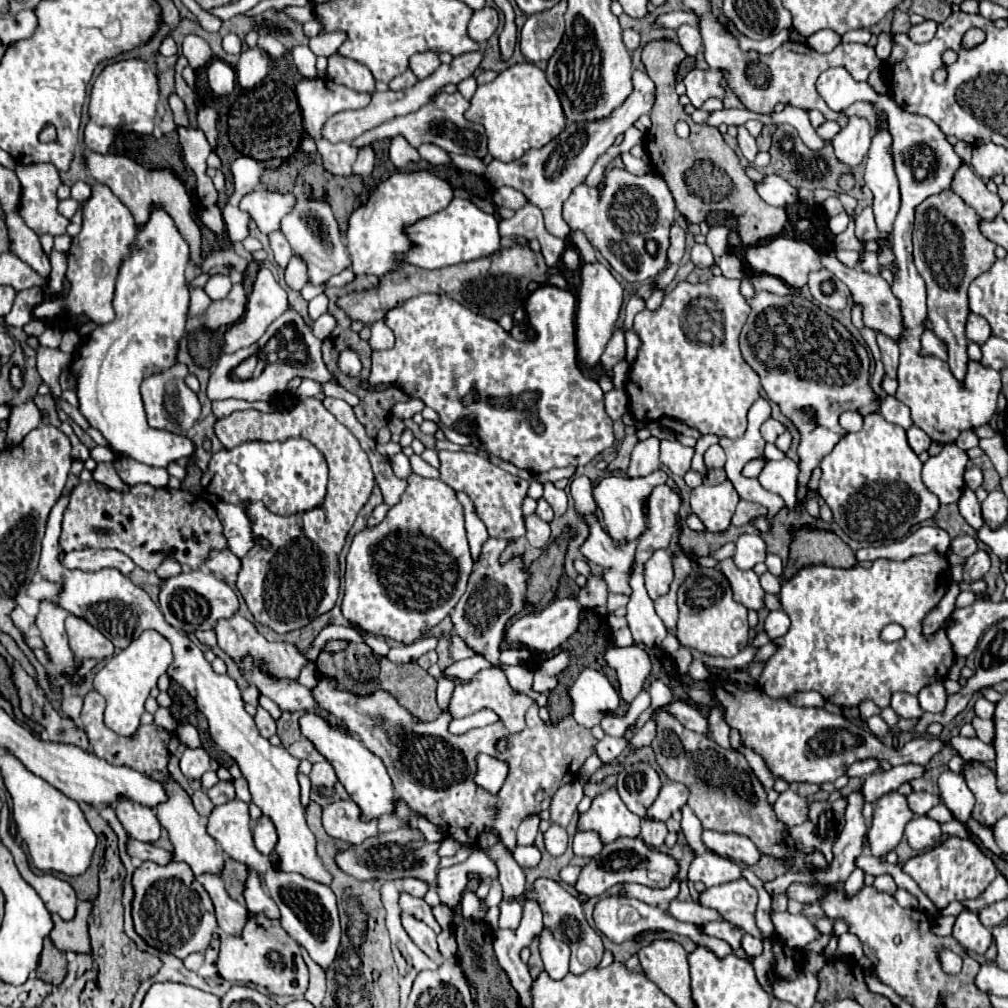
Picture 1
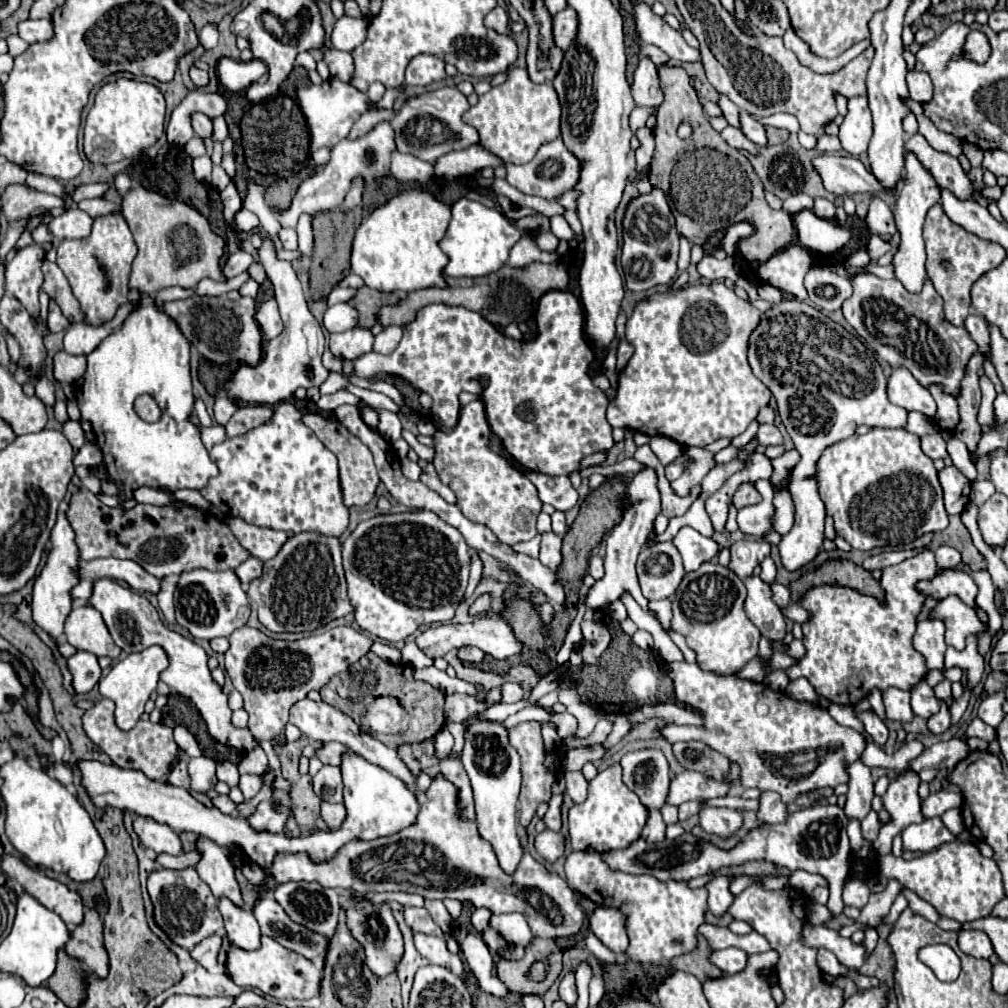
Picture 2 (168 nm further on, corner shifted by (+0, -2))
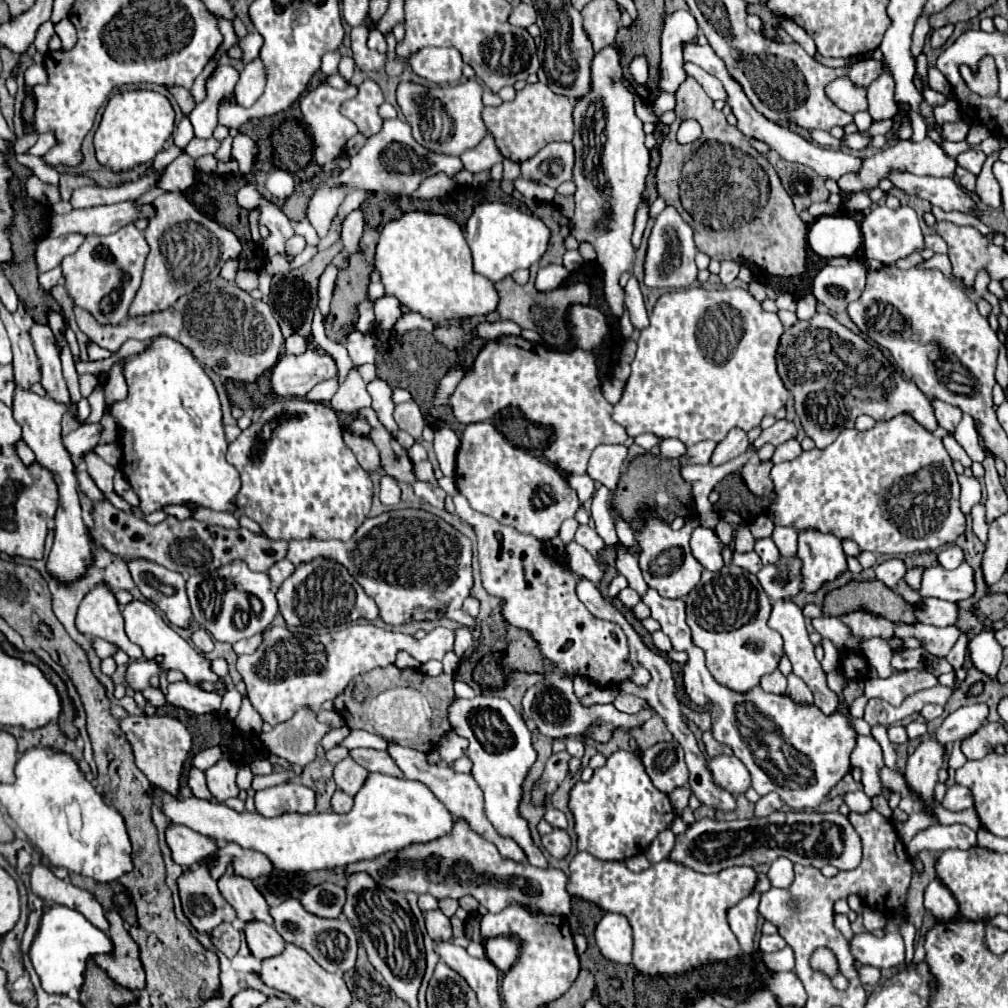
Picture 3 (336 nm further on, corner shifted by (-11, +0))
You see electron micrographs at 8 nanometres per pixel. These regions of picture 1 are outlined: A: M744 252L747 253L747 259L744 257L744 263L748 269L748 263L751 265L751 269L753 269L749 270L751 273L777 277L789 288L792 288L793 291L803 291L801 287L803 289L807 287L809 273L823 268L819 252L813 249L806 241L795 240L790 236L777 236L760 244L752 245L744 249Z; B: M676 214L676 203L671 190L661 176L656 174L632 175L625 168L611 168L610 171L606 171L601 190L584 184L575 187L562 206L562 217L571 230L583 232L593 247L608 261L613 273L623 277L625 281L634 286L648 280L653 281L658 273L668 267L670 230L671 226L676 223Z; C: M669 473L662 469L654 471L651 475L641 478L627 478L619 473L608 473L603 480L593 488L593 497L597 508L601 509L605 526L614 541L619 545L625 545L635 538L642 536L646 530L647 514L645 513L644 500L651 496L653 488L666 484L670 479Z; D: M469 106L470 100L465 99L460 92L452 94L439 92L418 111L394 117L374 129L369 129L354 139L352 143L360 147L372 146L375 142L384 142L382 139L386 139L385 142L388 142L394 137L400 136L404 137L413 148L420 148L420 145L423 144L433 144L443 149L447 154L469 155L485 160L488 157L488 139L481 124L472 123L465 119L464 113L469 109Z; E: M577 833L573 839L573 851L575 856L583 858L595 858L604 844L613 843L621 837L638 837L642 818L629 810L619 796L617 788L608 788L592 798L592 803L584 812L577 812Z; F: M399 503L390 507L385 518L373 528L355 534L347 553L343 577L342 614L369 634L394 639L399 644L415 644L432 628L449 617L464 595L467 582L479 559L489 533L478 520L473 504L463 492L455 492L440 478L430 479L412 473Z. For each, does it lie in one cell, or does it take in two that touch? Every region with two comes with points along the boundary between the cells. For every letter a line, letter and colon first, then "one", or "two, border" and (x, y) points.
A: one
B: one
C: one
D: one
E: two, border (578, 832), (580, 830), (592, 830), (604, 843)
F: two, border (457, 492), (457, 499), (463, 507), (465, 535), (469, 553), (474, 562)

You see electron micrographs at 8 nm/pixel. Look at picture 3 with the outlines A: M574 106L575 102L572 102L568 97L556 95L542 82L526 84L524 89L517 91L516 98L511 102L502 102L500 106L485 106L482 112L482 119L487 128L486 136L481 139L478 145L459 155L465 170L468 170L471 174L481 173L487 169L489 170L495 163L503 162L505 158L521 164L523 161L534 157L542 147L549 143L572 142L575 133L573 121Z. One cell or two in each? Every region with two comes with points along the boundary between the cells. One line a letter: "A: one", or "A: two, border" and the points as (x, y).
A: two, border (487, 132), (492, 135), (496, 147), (504, 158)

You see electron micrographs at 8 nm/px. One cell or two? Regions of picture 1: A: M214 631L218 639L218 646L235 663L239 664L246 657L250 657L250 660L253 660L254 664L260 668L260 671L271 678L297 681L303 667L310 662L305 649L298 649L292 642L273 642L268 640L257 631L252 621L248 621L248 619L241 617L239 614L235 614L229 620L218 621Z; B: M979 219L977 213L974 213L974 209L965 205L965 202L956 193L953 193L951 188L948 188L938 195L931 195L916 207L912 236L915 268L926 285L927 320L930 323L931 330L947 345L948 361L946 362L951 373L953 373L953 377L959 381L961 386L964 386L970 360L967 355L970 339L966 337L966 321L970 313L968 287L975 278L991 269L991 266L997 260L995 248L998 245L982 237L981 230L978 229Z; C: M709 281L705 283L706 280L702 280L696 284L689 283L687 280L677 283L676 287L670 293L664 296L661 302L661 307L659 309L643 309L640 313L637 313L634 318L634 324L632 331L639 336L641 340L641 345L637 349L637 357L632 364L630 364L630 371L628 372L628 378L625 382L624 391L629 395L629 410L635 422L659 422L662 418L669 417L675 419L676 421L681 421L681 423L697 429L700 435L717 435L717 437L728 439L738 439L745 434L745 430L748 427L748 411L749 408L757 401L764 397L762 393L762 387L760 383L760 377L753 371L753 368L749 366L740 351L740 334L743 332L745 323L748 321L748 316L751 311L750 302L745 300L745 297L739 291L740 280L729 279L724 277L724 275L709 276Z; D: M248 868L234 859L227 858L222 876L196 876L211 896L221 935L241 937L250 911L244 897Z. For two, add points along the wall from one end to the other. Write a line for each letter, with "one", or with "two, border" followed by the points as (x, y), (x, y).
A: one
B: one
C: one
D: two, border (222, 876), (221, 879), (226, 892), (233, 899), (245, 904)

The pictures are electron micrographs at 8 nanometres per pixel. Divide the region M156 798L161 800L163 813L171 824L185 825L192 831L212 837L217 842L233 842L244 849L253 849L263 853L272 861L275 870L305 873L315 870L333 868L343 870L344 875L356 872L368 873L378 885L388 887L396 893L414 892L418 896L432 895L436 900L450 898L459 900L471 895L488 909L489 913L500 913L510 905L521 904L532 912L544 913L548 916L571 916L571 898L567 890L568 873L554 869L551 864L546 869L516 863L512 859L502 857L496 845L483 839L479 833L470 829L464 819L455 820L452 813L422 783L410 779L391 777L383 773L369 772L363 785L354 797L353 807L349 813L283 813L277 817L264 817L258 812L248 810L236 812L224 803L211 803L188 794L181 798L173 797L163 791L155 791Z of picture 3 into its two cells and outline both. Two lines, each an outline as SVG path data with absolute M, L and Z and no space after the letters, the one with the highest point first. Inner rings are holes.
M369 772L363 785L354 797L353 807L349 813L337 814L336 812L327 813L283 813L277 817L264 817L258 812L248 810L236 812L234 809L226 807L224 803L211 803L204 799L198 799L188 794L181 798L173 797L163 791L155 791L156 798L161 800L163 813L169 818L171 824L185 825L192 831L212 837L217 842L233 842L244 849L253 849L263 853L272 861L275 870L288 872L291 876L295 873L305 873L315 870L328 870L333 868L344 870L346 866L357 861L373 860L381 857L381 854L395 852L413 844L429 843L440 837L450 834L455 818L422 783L411 781L410 779L391 777L383 773Z
M464 819L455 820L451 833L445 837L383 853L373 860L357 861L343 870L344 875L356 872L368 873L378 885L405 895L410 892L418 896L427 894L438 901L446 898L459 900L471 895L493 914L514 904L548 916L569 917L572 914L566 871L562 873L560 869L554 869L554 864L541 869L502 857L496 845L472 831Z

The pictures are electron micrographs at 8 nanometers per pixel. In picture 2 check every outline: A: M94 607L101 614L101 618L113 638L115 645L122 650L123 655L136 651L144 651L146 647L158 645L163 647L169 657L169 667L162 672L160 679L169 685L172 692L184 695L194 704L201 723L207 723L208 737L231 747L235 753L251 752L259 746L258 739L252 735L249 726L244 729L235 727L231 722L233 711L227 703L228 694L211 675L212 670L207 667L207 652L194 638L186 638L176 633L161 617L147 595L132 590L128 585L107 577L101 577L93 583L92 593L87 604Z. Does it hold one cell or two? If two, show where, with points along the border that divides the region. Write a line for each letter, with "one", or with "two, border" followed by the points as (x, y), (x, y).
A: one

